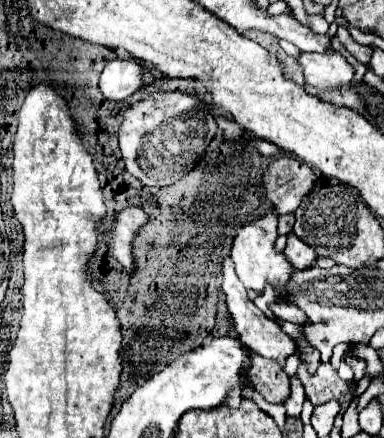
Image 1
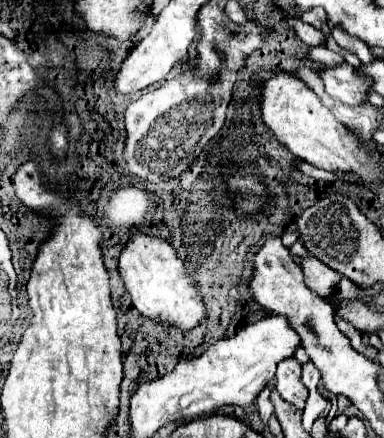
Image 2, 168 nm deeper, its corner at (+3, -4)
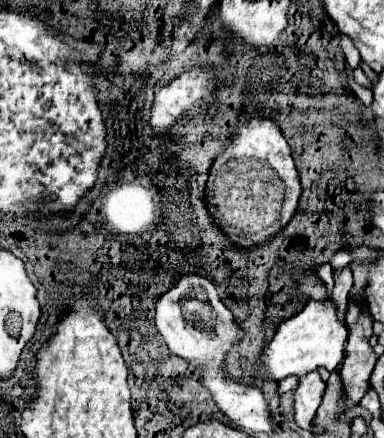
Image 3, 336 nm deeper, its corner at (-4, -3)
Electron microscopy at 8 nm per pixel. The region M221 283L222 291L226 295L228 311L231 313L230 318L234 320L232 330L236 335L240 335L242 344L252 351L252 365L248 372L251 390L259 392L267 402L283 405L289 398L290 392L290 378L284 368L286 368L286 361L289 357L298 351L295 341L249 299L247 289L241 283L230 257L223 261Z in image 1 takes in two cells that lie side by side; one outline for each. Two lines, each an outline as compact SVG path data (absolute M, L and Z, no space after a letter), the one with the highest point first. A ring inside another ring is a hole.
M227 257L226 260L223 261L221 283L222 291L226 295L228 311L231 313L230 318L234 320L234 325L232 326L233 332L236 335L240 335L242 344L245 344L245 347L249 348L250 351L256 352L256 354L259 354L259 357L263 356L263 358L267 358L268 361L272 360L277 362L279 367L284 370L284 368L286 368L286 361L298 351L296 343L289 335L283 332L277 323L265 316L265 314L255 306L254 302L249 299L247 289L245 289L245 285L241 283L230 257Z
M252 352L252 365L248 376L251 390L259 392L267 402L283 405L289 398L290 378L277 362L268 361Z

